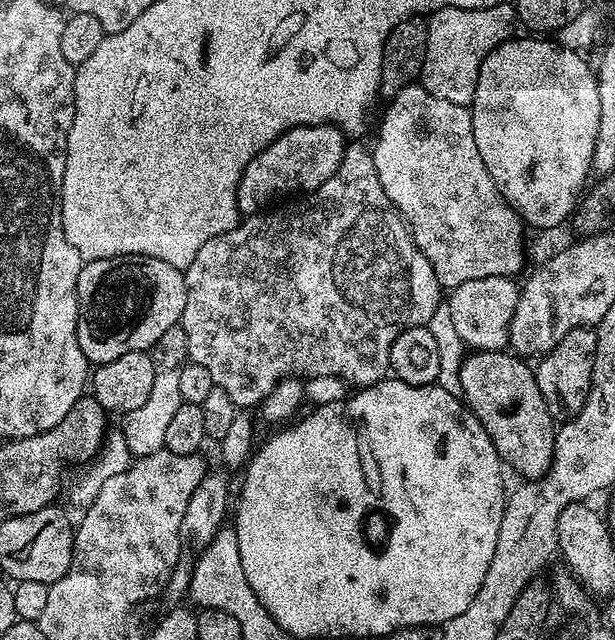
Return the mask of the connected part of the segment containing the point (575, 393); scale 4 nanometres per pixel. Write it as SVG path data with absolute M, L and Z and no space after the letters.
M593 327L574 328L550 352L537 361L534 377L544 394L548 414L555 422L571 420L584 406L588 390L592 386L592 370L596 362L597 331Z

